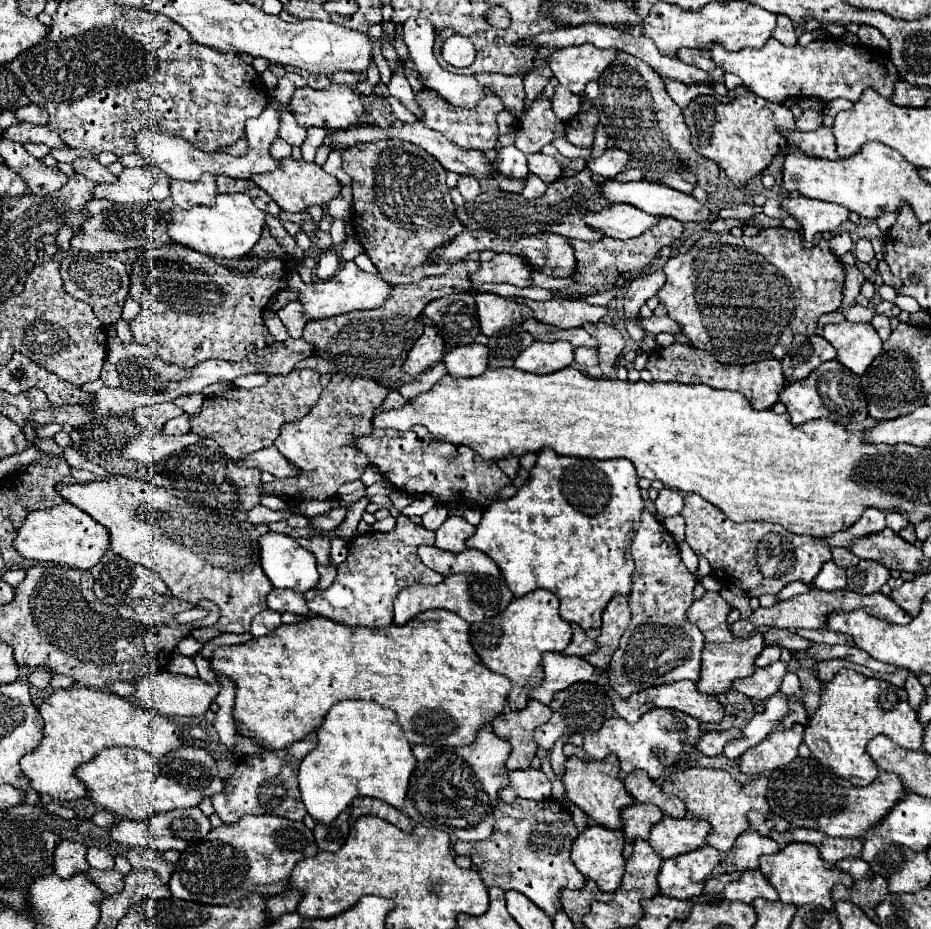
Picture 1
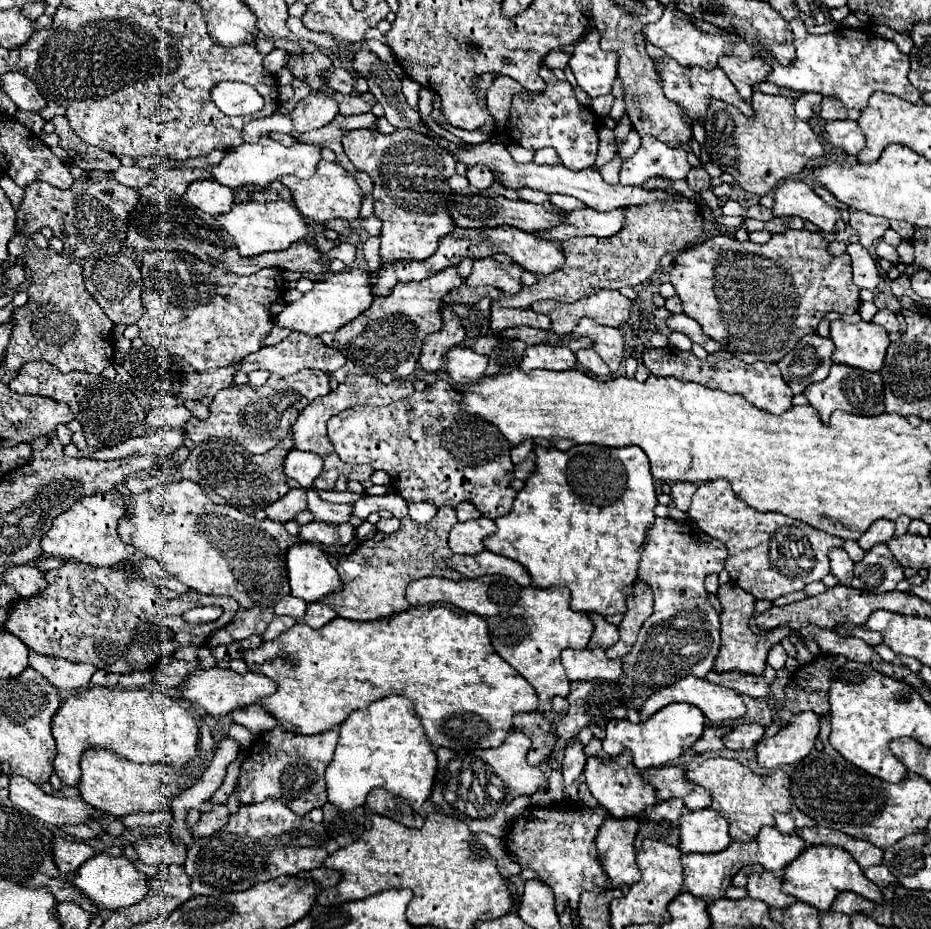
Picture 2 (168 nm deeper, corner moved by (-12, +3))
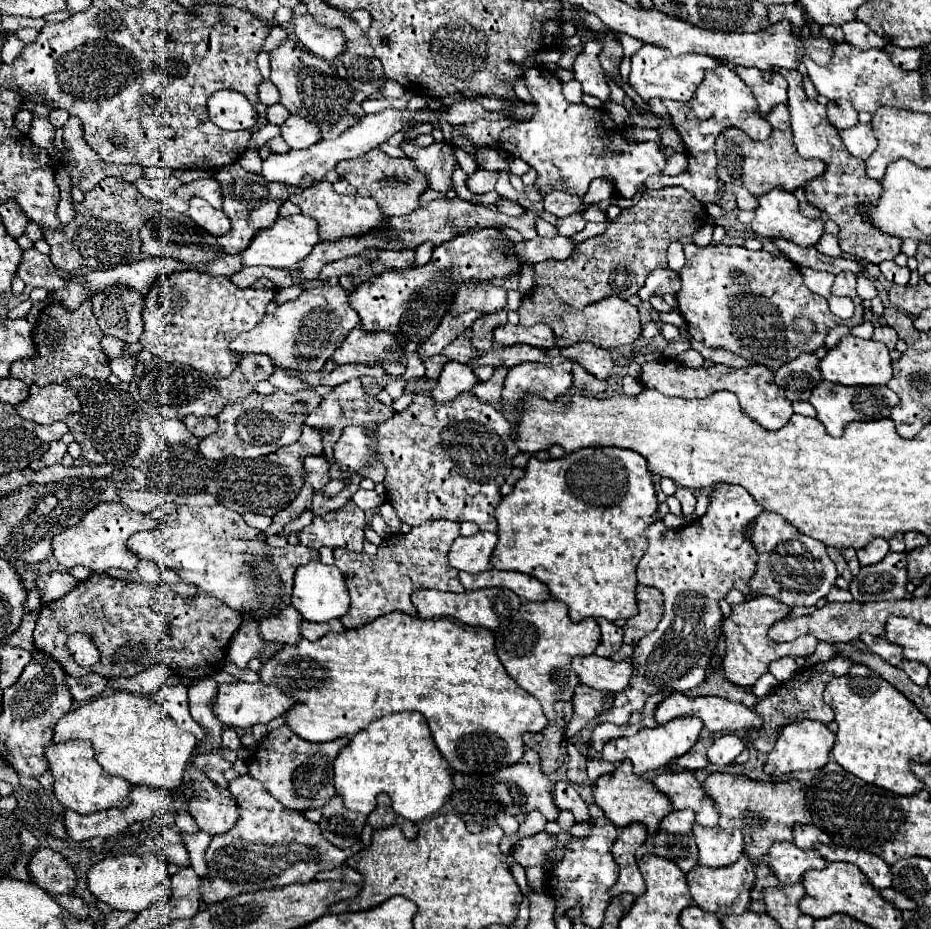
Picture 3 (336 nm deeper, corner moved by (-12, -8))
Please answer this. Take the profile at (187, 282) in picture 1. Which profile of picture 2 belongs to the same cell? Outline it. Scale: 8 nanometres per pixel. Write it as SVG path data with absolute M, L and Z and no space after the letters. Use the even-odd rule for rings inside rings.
M151 250L143 256L141 264L143 276L143 308L145 314L137 322L139 336L145 340L147 346L163 348L169 354L185 358L197 372L213 370L221 366L235 364L243 360L243 356L257 352L261 348L261 340L273 328L269 306L283 296L283 276L277 268L263 268L251 276L237 276L227 272L225 268L205 264L191 254L185 252L163 252Z

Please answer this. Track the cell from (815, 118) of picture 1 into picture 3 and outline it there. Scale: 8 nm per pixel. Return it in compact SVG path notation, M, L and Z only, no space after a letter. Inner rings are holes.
M849 101L827 103L827 119L837 129L849 129L849 127L855 127L859 123L857 121L857 111L851 107Z

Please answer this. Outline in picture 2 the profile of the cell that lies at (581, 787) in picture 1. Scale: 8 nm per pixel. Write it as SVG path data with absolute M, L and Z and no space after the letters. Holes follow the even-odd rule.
M621 752L615 758L609 758L607 762L599 760L599 758L589 758L587 766L585 766L585 782L591 790L591 794L597 798L597 802L601 806L605 806L609 810L609 814L613 818L629 818L629 816L637 816L641 814L647 806L653 806L659 802L655 790L651 788L651 784L647 784L643 780L643 776L639 774L639 770L633 766L631 760L631 752Z

